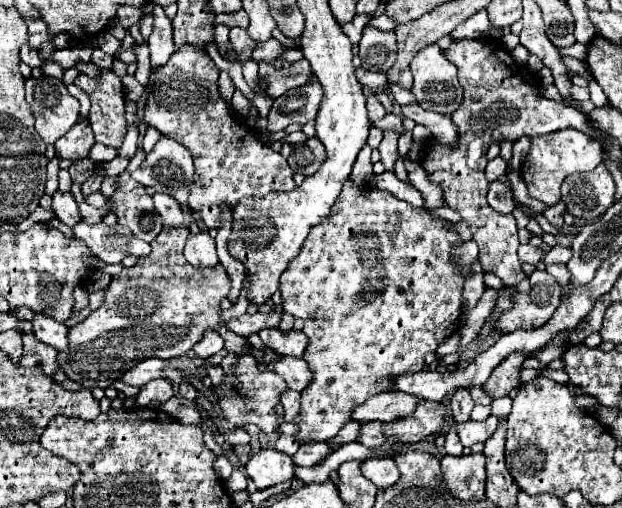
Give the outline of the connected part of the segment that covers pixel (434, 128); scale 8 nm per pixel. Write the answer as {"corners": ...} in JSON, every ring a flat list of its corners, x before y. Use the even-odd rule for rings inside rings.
{"corners":[[418,103,402,107,402,115,414,119,418,125,428,127,434,133,434,139,438,139,440,143,446,143,446,145,456,143,456,125,452,125,450,115,438,115,432,111,424,111]]}

